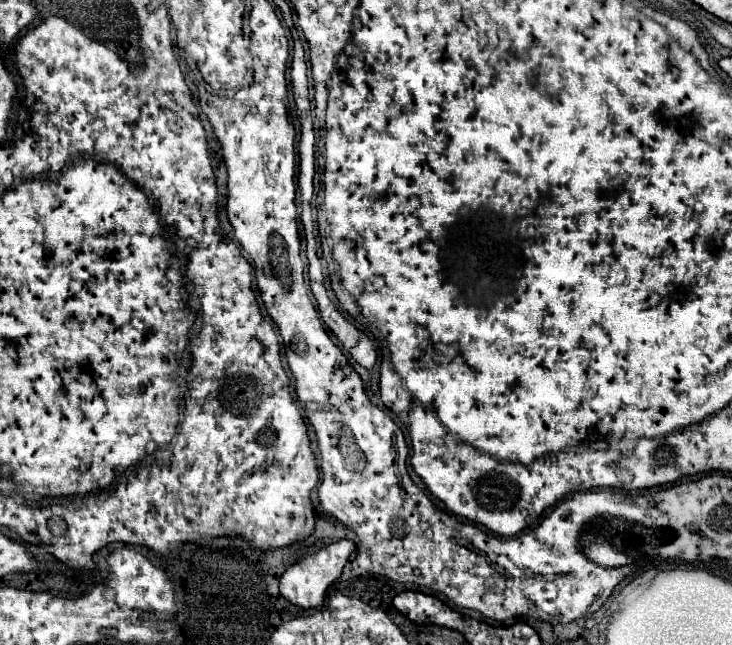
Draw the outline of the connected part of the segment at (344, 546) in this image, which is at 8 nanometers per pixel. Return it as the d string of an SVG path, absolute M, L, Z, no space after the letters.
M348 539L342 541L334 541L322 549L318 549L312 555L306 555L304 559L296 561L294 565L290 565L284 575L280 577L280 593L292 603L298 605L302 609L310 609L316 607L320 609L324 605L324 597L326 597L326 589L342 575L342 569L348 561L348 555L354 551L354 543Z

